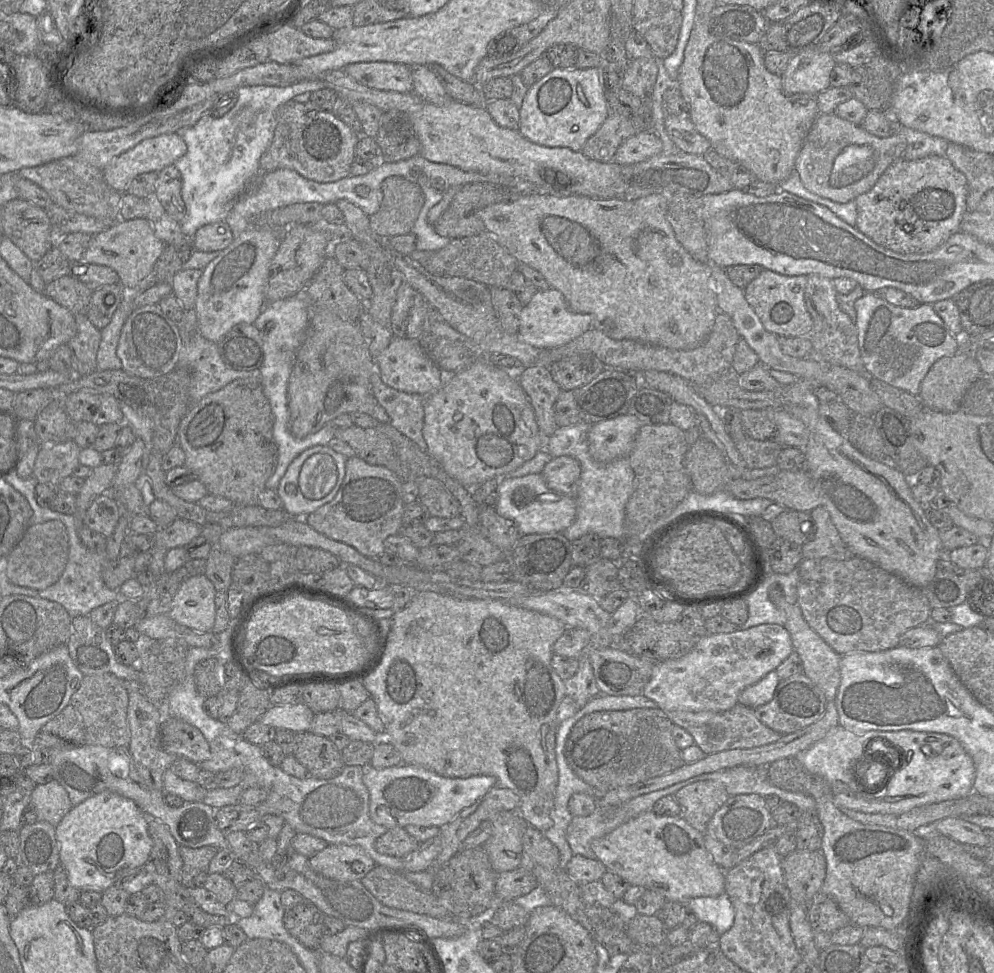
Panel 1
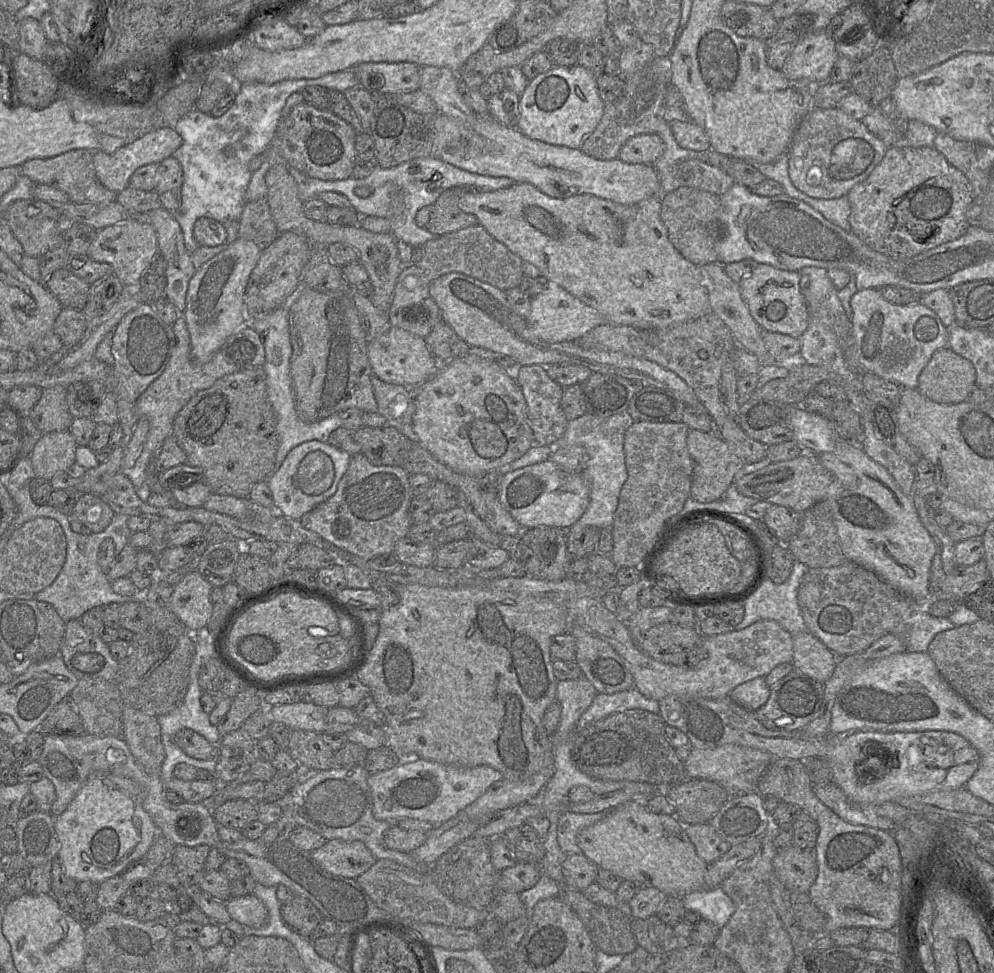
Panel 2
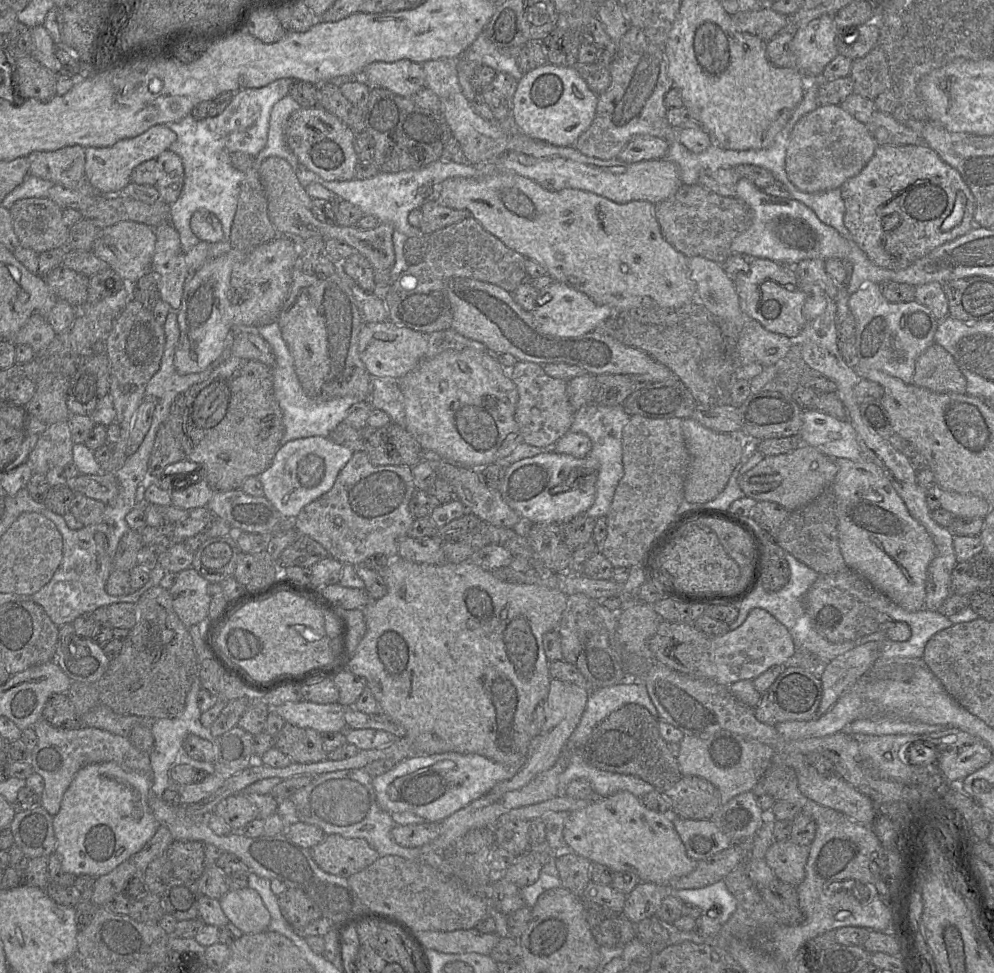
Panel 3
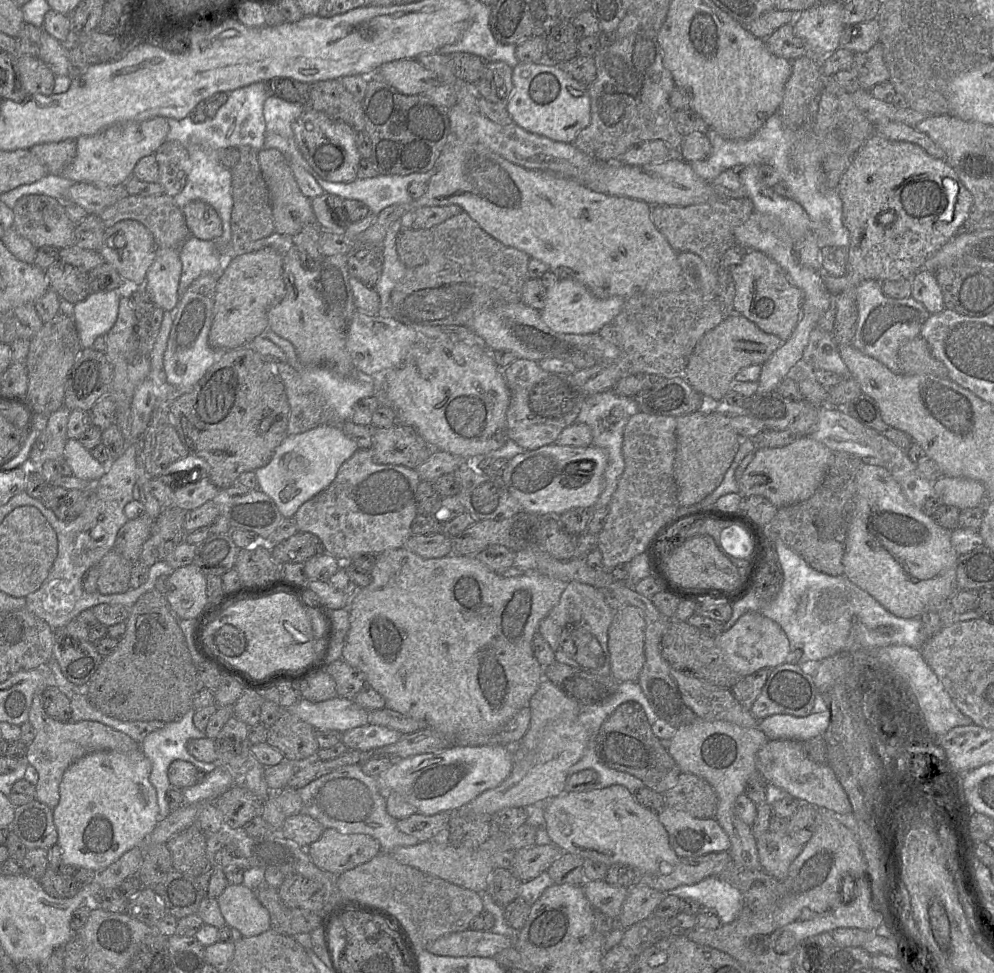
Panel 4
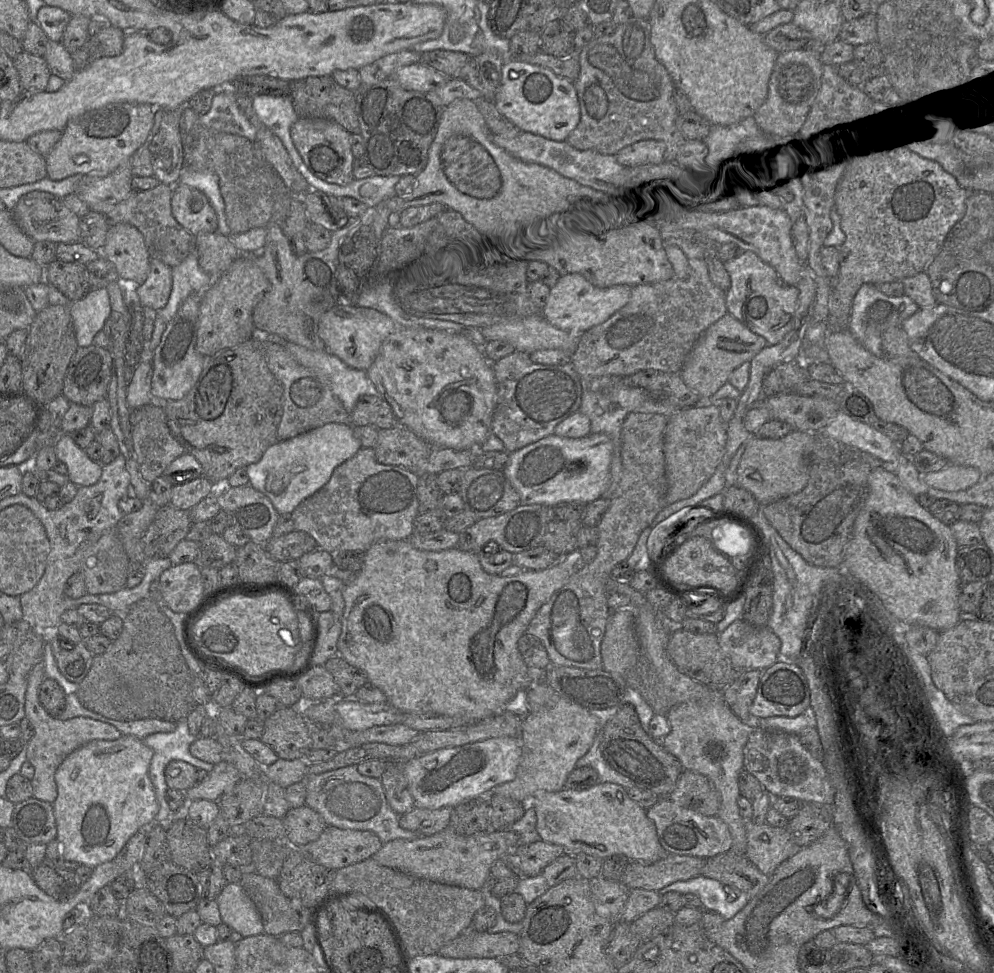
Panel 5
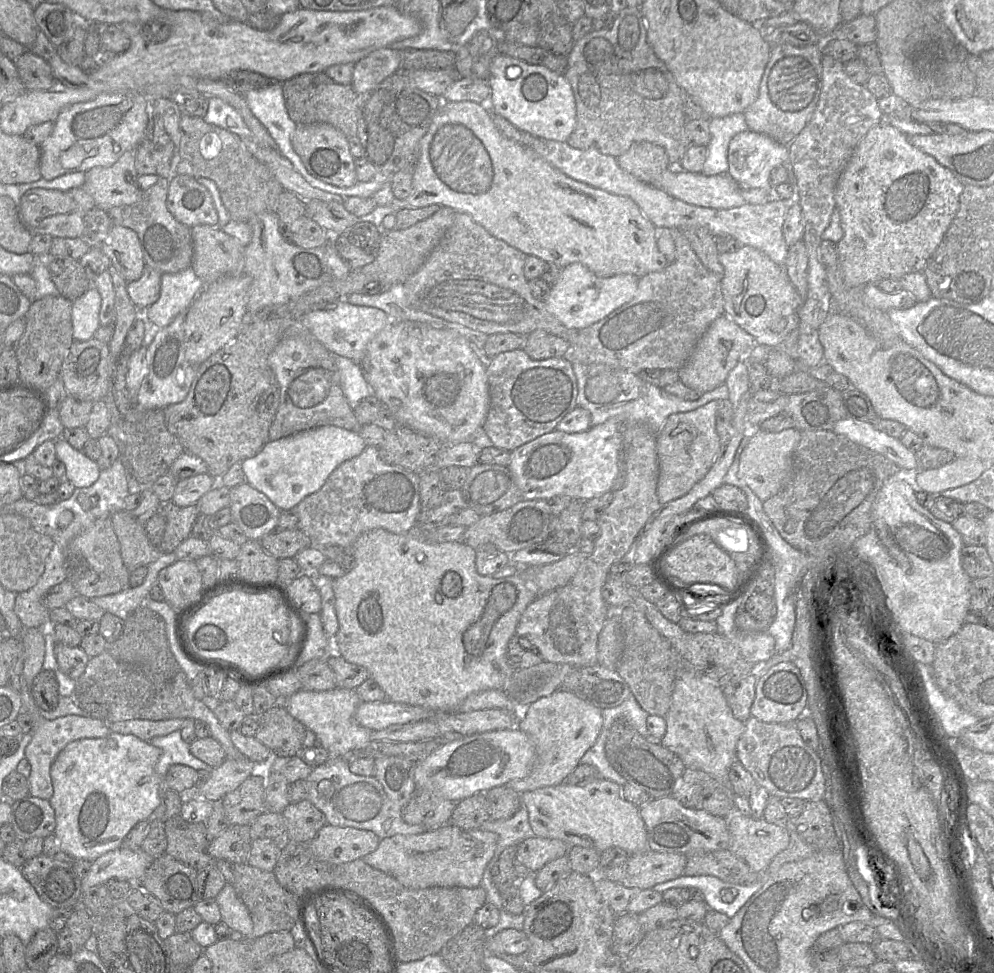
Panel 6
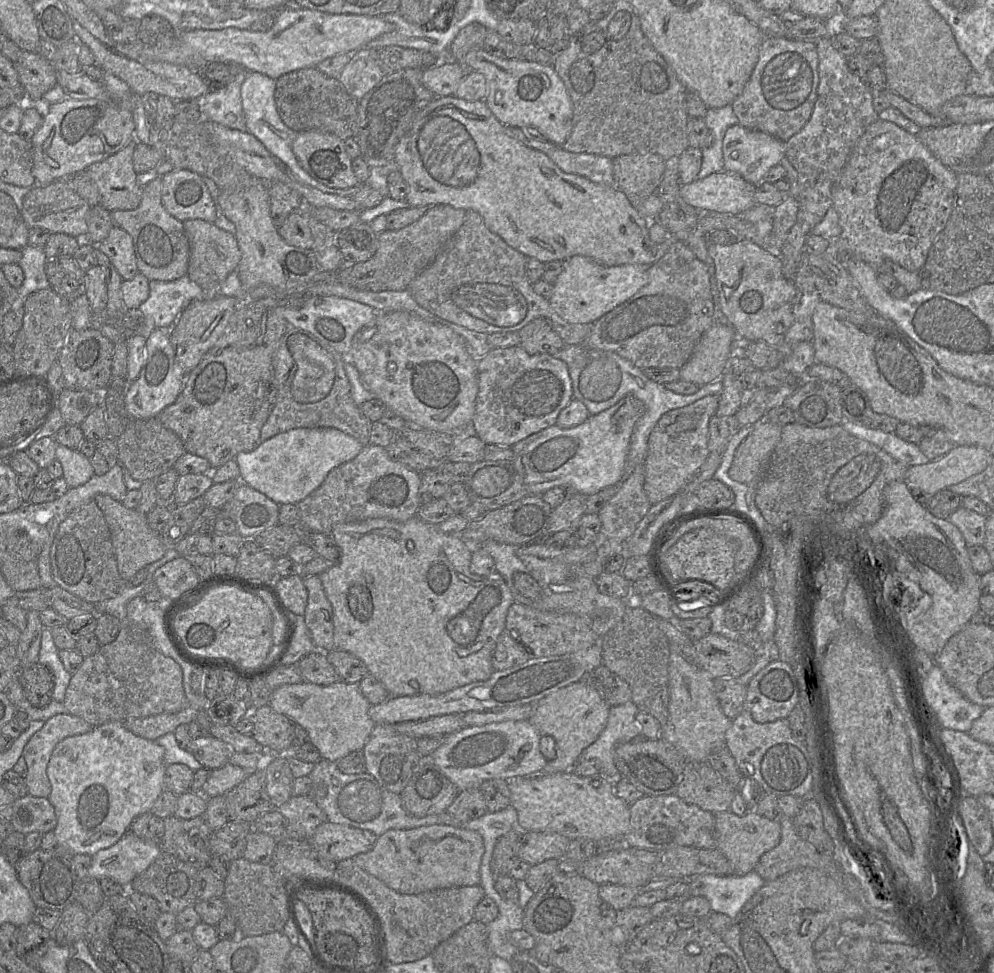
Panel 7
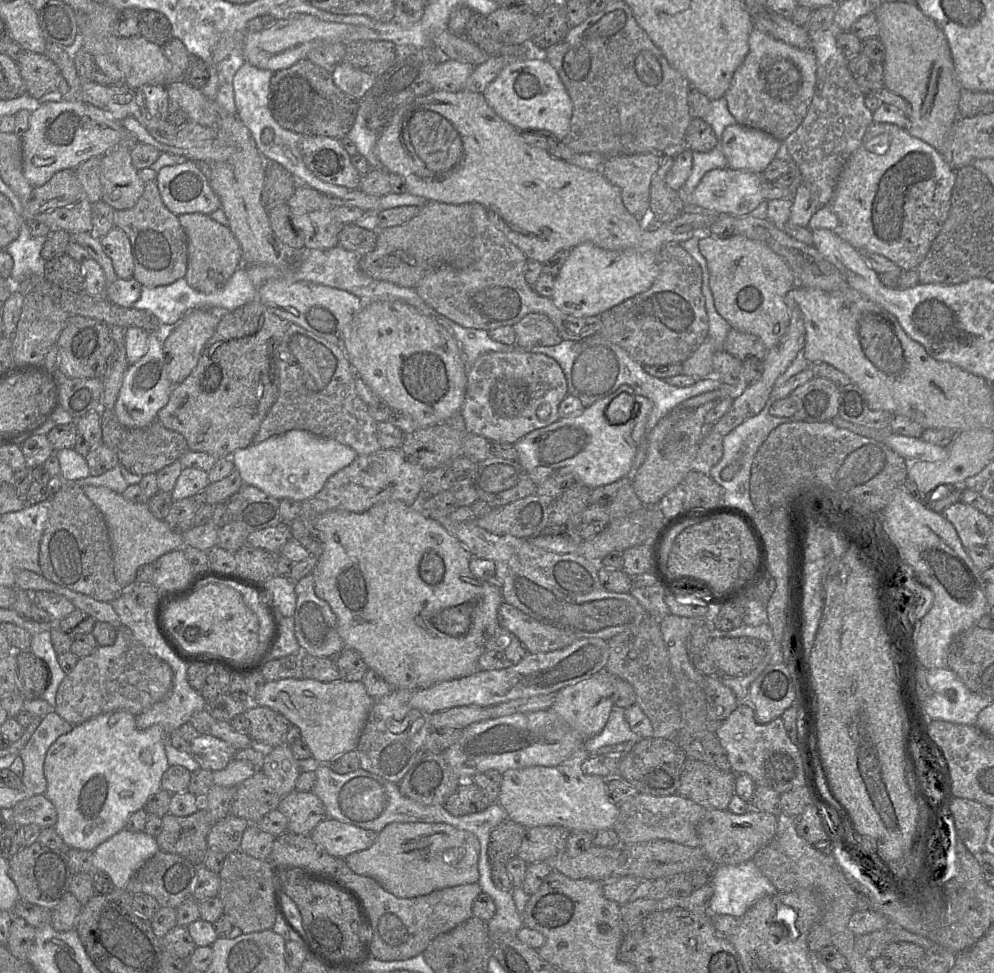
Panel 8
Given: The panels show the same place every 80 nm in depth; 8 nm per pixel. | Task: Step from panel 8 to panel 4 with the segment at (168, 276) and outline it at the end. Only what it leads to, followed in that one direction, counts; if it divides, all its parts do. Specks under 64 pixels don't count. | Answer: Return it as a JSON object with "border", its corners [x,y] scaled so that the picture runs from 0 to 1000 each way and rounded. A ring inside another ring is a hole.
{"border":[[[166,198],[153,201],[129,200],[99,220],[107,234],[123,226],[137,226],[154,242],[158,254],[180,256],[192,243],[176,205]]]}

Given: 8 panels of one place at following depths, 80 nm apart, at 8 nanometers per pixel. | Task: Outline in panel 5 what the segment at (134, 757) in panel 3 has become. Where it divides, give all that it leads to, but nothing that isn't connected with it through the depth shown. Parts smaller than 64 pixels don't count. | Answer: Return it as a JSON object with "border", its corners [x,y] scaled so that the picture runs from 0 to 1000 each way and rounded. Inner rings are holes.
{"border":[[[43,678],[36,682],[26,696],[25,737],[31,742],[34,754],[27,763],[27,781],[34,788],[34,798],[31,801],[33,819],[52,826],[57,820],[55,793],[62,782],[74,771],[93,761],[117,761],[123,756],[115,746],[86,737],[74,737],[59,740],[43,728],[39,720],[39,705],[45,697]]]}

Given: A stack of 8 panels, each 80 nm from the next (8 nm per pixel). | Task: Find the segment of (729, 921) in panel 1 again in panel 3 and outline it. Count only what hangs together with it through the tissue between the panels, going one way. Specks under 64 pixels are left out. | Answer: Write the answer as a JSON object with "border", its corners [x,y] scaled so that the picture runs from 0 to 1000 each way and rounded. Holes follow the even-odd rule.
{"border":[[[728,904],[702,914],[685,914],[677,917],[687,928],[702,931],[707,938],[721,938],[721,943],[728,951],[741,932],[739,922],[733,917]]]}

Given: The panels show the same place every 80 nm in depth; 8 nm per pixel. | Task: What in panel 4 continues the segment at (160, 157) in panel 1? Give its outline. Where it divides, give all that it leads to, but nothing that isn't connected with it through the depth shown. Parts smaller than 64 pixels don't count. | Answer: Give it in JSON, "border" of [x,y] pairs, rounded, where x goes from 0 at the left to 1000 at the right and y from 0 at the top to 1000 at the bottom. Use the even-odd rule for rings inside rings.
{"border":[[[156,120],[146,124],[124,124],[114,127],[92,140],[77,142],[77,158],[61,181],[73,187],[86,187],[99,191],[115,192],[126,189],[134,180],[139,165],[157,154],[170,137],[168,121]]]}

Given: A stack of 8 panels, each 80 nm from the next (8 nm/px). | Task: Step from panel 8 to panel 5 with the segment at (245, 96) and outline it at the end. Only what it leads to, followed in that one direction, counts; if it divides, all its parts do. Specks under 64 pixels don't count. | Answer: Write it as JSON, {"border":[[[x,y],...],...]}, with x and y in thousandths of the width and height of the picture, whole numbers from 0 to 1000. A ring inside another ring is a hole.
{"border":[[[261,97],[254,100],[254,109],[263,125],[281,143],[277,135],[279,131],[291,136],[291,146],[295,150],[293,131],[302,121],[298,116],[292,99],[276,99]]]}

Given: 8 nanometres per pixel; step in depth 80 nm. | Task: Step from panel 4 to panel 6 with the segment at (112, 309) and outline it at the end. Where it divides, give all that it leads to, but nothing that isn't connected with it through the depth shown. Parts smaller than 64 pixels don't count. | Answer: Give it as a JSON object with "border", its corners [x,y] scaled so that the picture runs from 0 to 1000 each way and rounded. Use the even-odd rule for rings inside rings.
{"border":[[[94,294],[72,310],[74,349],[87,350],[95,346],[97,339],[102,335],[100,332],[101,316],[102,304]]]}

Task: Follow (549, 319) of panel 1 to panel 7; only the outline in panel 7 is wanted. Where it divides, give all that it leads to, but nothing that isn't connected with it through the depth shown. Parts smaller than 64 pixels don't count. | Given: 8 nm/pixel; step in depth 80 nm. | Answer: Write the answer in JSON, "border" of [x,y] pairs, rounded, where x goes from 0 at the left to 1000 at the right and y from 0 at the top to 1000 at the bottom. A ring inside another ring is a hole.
{"border":[[[580,262],[570,267],[568,276],[556,292],[554,316],[573,332],[597,332],[638,304],[652,291],[652,275],[639,271],[611,274],[595,265]]]}

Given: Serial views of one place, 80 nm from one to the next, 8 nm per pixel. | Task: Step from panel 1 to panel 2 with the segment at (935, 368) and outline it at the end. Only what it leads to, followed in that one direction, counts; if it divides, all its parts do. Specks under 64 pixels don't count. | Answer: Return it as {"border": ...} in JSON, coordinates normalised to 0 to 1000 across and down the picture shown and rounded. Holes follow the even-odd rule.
{"border":[[[955,357],[942,360],[924,387],[924,402],[937,412],[961,415],[973,411],[982,398],[982,382],[979,374],[962,364]]]}

